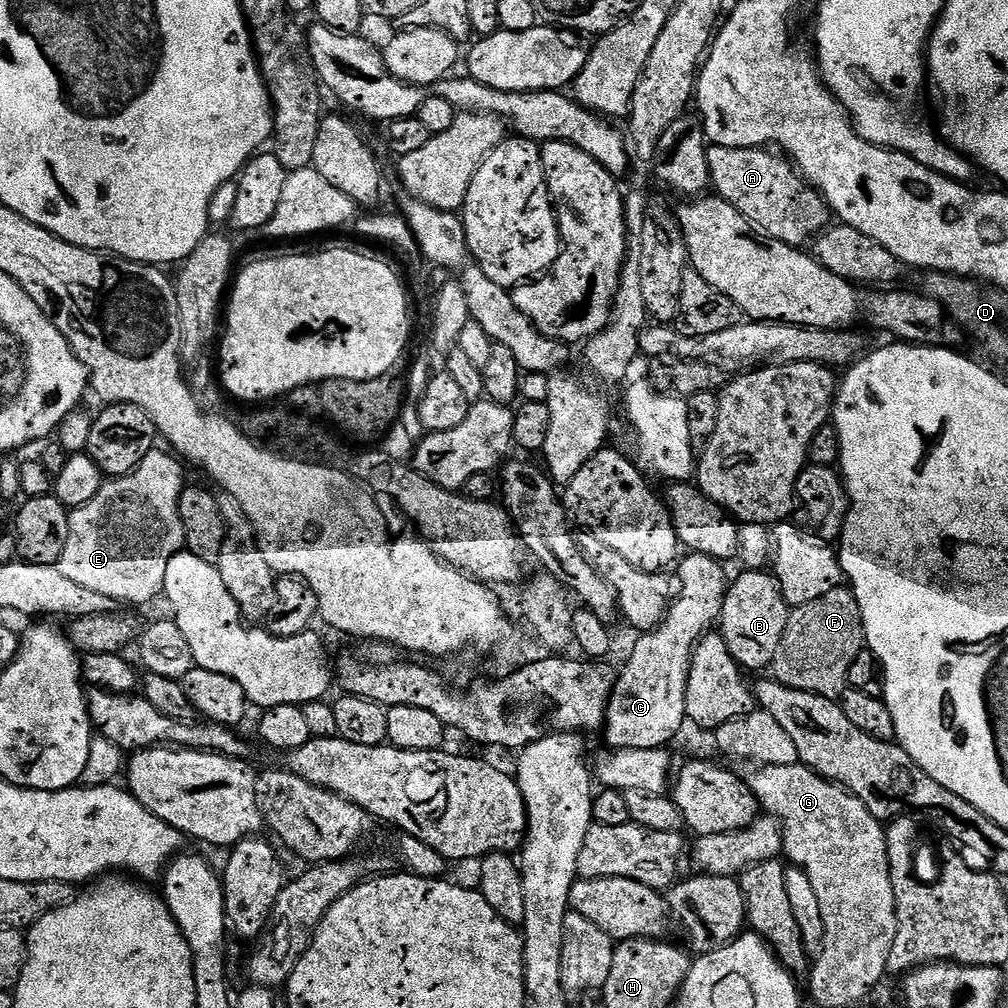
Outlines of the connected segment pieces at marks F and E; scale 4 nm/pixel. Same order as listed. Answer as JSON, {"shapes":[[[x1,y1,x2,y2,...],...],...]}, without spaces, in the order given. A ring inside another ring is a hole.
{"shapes":[[[841,586,830,590,830,594,822,594,815,602,806,602,806,606,789,611,786,630,782,642,778,642,770,672,777,684,839,701,848,688,850,666,854,666,854,658,865,648,860,607,854,594]],[[160,451,146,454,146,458,142,458,139,466,128,476,109,479,98,490,98,494,90,498,90,502,69,511,70,538,66,538,66,550,62,550,58,565,66,578,90,590,98,590,98,594,111,600,136,604,148,592,147,586,140,581,140,564,166,565,170,558,174,558,185,547,184,527,180,517,180,496,186,487,185,465,171,451]]]}

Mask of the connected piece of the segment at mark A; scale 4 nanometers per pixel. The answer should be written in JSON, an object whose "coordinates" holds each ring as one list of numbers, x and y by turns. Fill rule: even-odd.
{"coordinates":[[712,144,708,148,708,174,711,187,715,195,730,202,730,206,734,206,734,210,738,210,738,214,746,217,753,228,763,233,767,239,780,240,783,244,793,246,804,246,808,239,807,244,829,227,829,206,824,197,793,168,791,159,781,158,779,155,771,156,770,153,768,148,727,148]]}

